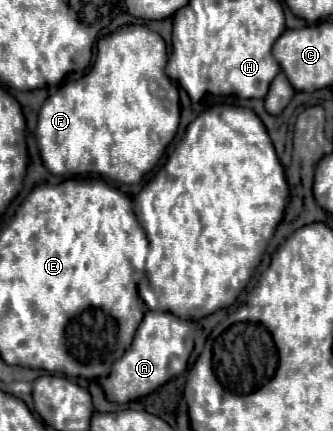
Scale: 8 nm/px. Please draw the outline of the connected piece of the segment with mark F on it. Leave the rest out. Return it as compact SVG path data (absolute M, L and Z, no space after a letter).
M125 25L101 37L93 67L81 79L65 83L39 111L35 137L45 167L63 177L97 173L117 183L139 183L157 165L179 127L179 93L165 75L165 65L167 45L163 37L143 25Z

